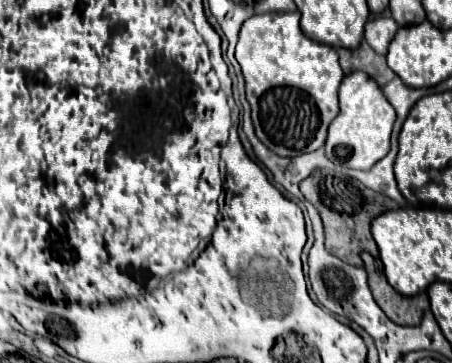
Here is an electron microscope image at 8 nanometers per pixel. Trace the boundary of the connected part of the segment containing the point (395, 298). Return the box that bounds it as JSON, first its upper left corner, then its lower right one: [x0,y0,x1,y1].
[361,252,429,326]

